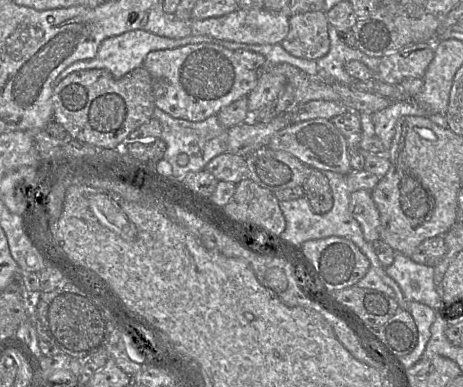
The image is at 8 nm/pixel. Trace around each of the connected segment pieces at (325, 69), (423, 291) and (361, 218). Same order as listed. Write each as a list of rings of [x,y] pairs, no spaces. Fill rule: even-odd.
[[[328,23],[330,49],[328,53],[317,59],[318,77],[326,81],[353,84],[358,80],[350,76],[344,69],[347,62],[356,60],[365,64],[376,76],[380,58],[371,57],[357,49],[346,45],[336,28]]]
[[[395,252],[393,263],[386,267],[385,271],[400,286],[409,302],[425,304],[434,310],[439,310],[442,316],[446,313],[446,306],[434,283],[433,267],[418,264],[410,257]]]
[[[357,190],[350,195],[350,212],[359,223],[364,239],[373,243],[379,239],[380,216],[371,191]]]

